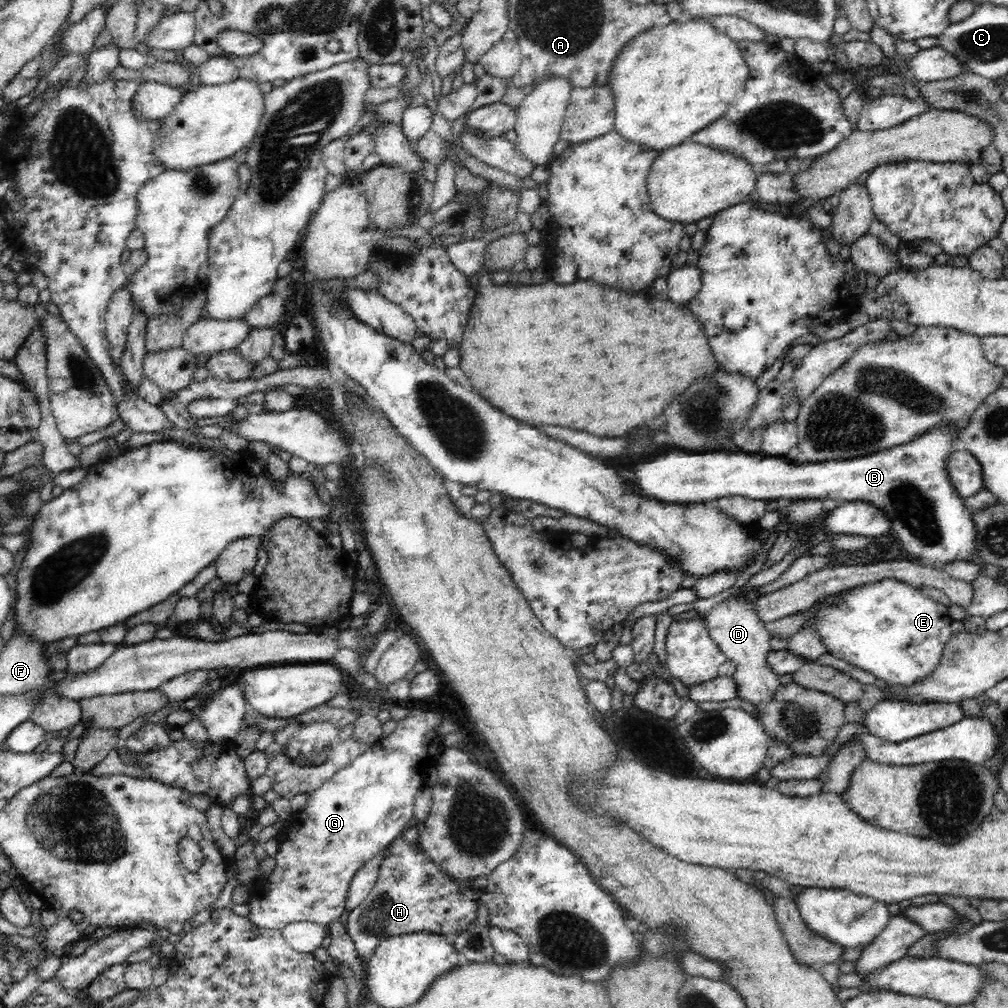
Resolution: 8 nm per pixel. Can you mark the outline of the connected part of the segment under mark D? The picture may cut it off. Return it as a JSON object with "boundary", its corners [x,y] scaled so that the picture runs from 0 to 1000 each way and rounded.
{"boundary":[[[733,588],[728,593],[722,592],[712,597],[698,614],[703,630],[714,642],[719,653],[730,661],[730,668],[726,671],[730,680],[730,692],[745,696],[753,702],[754,699],[760,699],[769,691],[770,685],[774,683],[775,678],[772,670],[762,662],[761,652],[766,645],[763,640],[765,631],[760,625],[760,618],[746,604],[750,594],[752,591],[748,591],[747,588],[745,590]]]}

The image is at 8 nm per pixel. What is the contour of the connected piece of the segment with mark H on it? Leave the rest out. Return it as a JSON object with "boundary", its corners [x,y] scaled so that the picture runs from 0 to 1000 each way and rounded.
{"boundary":[[[397,828],[382,843],[375,871],[361,895],[342,909],[344,925],[349,932],[352,948],[356,952],[364,953],[375,940],[377,934],[384,933],[385,930],[399,930],[404,927],[433,928],[450,937],[455,927],[462,926],[473,918],[472,904],[477,893],[476,889],[476,883],[455,879],[452,874],[443,870],[433,856],[429,856],[425,849],[422,849],[416,835],[406,837],[401,833],[400,828]]]}

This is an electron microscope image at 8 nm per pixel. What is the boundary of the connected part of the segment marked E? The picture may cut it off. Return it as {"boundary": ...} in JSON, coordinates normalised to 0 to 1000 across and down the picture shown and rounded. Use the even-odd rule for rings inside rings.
{"boundary":[[[887,573],[861,577],[829,588],[833,588],[833,595],[827,601],[812,603],[798,615],[795,624],[805,623],[818,641],[819,648],[858,665],[869,674],[877,675],[883,682],[903,681],[921,671],[929,663],[938,645],[938,639],[945,629],[942,619],[946,614],[940,609],[941,601],[921,593],[912,583]]]}

